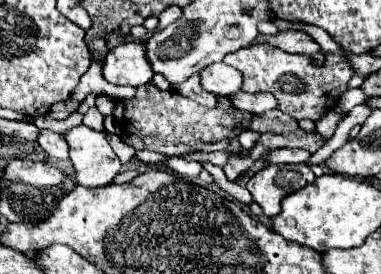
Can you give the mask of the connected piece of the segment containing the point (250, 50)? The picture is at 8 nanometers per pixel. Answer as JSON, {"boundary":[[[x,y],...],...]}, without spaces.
{"boundary":[[[245,47],[241,51],[235,51],[227,55],[223,61],[235,69],[239,69],[245,77],[243,91],[249,93],[259,93],[259,91],[269,91],[277,97],[279,109],[283,113],[289,113],[293,119],[313,119],[317,121],[329,107],[337,103],[343,91],[347,91],[347,83],[353,77],[353,69],[347,61],[345,55],[341,53],[325,53],[325,65],[317,67],[307,55],[295,55],[281,51],[277,47]]]}

